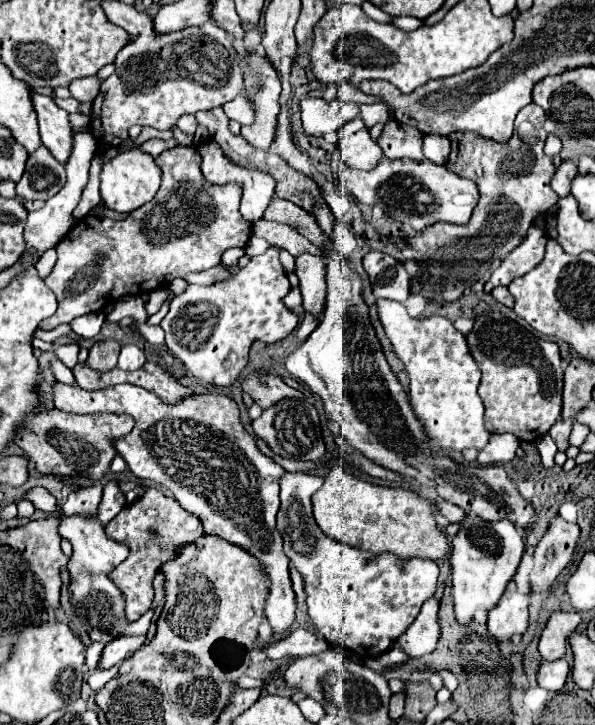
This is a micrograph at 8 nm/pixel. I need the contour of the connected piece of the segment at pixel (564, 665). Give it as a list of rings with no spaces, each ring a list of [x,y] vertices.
[[[564,658],[560,660],[554,660],[554,662],[546,662],[542,660],[540,666],[538,666],[538,672],[536,672],[536,680],[538,680],[538,686],[550,690],[550,692],[560,692],[564,682],[566,682],[566,676],[570,672],[570,666]]]

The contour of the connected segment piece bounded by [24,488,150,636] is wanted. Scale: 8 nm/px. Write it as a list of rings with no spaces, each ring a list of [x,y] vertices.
[[[32,488],[24,494],[26,500],[30,500],[34,504],[34,508],[46,512],[46,514],[58,514],[60,526],[58,532],[64,540],[68,540],[74,548],[74,554],[68,562],[68,570],[70,570],[70,594],[72,594],[72,602],[76,612],[86,620],[88,626],[100,628],[100,630],[110,630],[116,634],[146,634],[148,632],[148,624],[150,622],[126,622],[124,620],[124,600],[120,596],[120,590],[114,586],[114,582],[106,576],[110,570],[114,570],[120,562],[124,562],[128,558],[128,546],[110,540],[104,534],[104,528],[100,524],[100,520],[96,520],[96,516],[64,516],[62,512],[58,512],[58,502],[56,498],[46,490],[46,488]]]

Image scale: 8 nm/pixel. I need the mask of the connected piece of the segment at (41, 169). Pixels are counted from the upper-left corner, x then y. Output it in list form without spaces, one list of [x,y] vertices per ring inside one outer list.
[[[40,146],[28,156],[24,176],[16,184],[16,194],[20,200],[48,200],[60,192],[64,180],[64,166],[56,162],[44,146]]]

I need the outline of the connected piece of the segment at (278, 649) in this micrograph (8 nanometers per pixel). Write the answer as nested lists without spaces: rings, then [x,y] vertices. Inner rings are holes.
[[[296,628],[286,638],[278,640],[278,642],[270,642],[264,648],[264,654],[270,660],[276,660],[276,658],[298,658],[298,656],[318,654],[318,652],[328,650],[328,648],[330,648],[330,644],[322,636],[316,636],[308,628]]]

